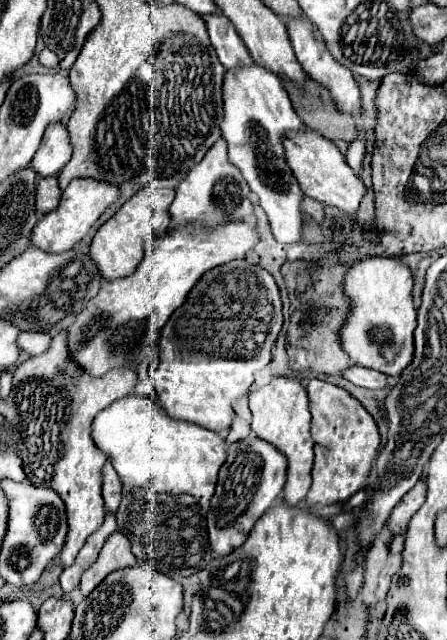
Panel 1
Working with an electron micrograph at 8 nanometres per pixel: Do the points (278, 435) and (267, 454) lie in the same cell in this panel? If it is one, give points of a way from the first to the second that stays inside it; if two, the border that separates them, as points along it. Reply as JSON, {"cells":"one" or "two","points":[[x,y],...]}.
{"cells":"two","points":[[252,432],[268,441],[268,443],[275,445],[288,457],[288,474],[282,499]]}

